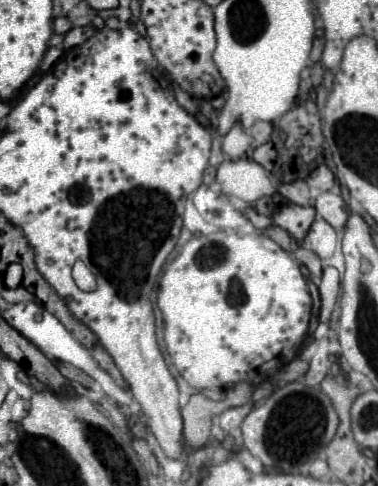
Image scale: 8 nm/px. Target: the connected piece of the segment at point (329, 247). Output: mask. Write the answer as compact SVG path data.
M316 219L310 227L310 249L320 259L326 259L326 257L332 257L336 245L338 245L338 235L334 227L322 219Z

